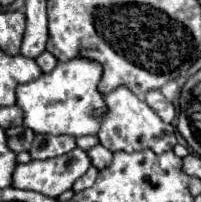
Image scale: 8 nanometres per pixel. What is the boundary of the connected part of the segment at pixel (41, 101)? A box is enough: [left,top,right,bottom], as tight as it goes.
[16,57,108,135]

